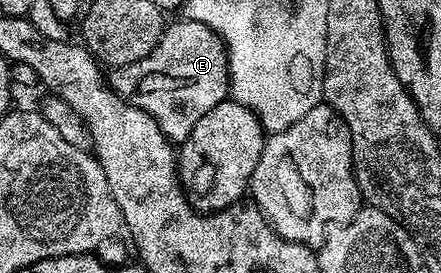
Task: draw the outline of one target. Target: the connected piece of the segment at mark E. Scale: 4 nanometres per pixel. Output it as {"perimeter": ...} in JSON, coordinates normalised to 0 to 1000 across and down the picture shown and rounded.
{"perimeter":[[[408,77],[376,92],[361,161],[322,220],[259,245],[243,286],[274,359],[342,421],[397,527],[420,520],[442,454],[519,344],[519,234],[503,143],[456,77]]]}

